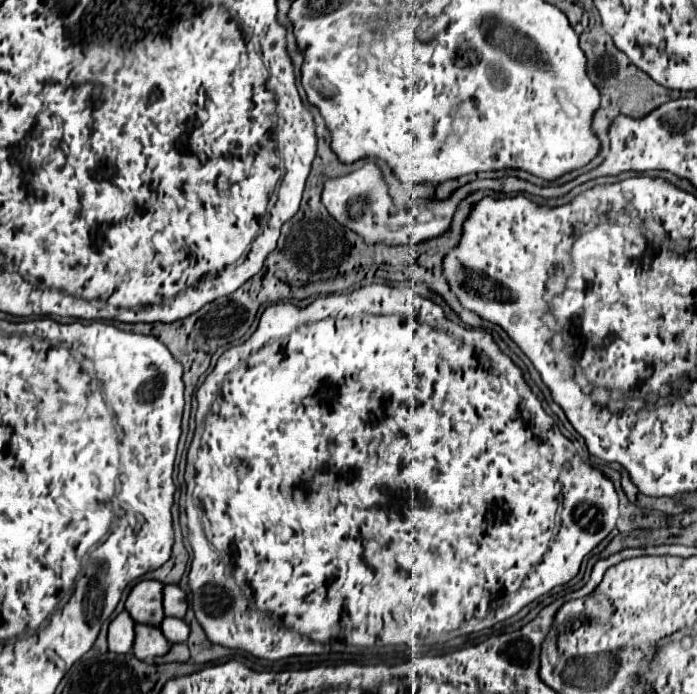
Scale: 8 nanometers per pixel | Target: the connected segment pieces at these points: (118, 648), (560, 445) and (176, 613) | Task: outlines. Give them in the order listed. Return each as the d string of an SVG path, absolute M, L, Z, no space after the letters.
M128 611L118 613L108 627L108 651L130 653L134 643L134 621Z
M390 246L396 248L394 255L394 265L388 269L368 269L366 278L353 289L353 291L340 293L340 295L326 295L326 297L318 297L316 301L312 301L306 307L296 307L292 303L276 303L264 309L264 313L260 315L258 327L252 333L252 337L248 341L244 341L242 345L230 347L226 349L220 357L218 363L214 367L214 371L206 377L206 381L199 387L196 398L198 402L195 414L196 429L195 434L202 434L202 447L198 451L198 459L193 449L188 449L186 460L186 471L184 474L186 484L186 515L188 519L188 539L192 545L194 559L192 561L190 573L188 573L188 585L192 591L192 609L194 615L200 623L200 627L204 629L206 637L222 647L228 649L240 649L246 651L254 657L260 659L268 659L268 661L278 661L278 659L286 660L287 670L295 668L295 670L309 669L323 662L327 665L341 665L342 663L354 663L358 665L378 665L380 663L380 647L377 645L435 645L438 642L448 641L452 637L458 635L468 635L474 631L482 631L492 627L494 623L500 623L512 615L516 615L522 607L526 607L528 603L532 603L536 597L548 593L552 587L556 585L564 585L568 583L580 569L582 559L614 529L616 519L618 519L618 495L614 489L612 479L608 479L600 469L592 467L590 463L584 463L580 459L580 455L576 453L574 445L570 439L566 439L558 425L554 423L554 419L546 413L540 401L536 399L536 395L532 393L532 389L528 387L528 383L524 383L522 371L514 365L514 361L504 355L500 351L500 347L496 345L496 341L492 339L490 333L486 333L484 329L472 329L472 327L462 327L454 321L450 321L442 307L438 307L434 301L418 295L414 291L414 287L398 287L398 284L411 279L411 267L415 267L419 252L415 246Z
M164 585L162 589L162 605L164 605L164 613L168 617L178 617L182 619L186 615L186 595L178 585Z

